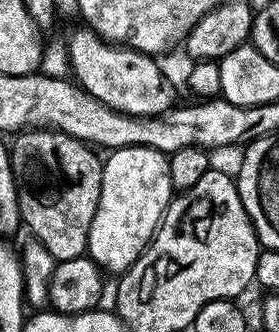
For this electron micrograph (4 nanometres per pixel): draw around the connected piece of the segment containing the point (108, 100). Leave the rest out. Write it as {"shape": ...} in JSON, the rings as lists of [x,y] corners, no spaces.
{"shape":[[[80,28],[69,39],[69,65],[77,75],[76,84],[99,99],[99,103],[127,115],[154,117],[174,108],[178,100],[177,89],[150,54],[114,45],[112,41],[104,41],[92,29]]]}

